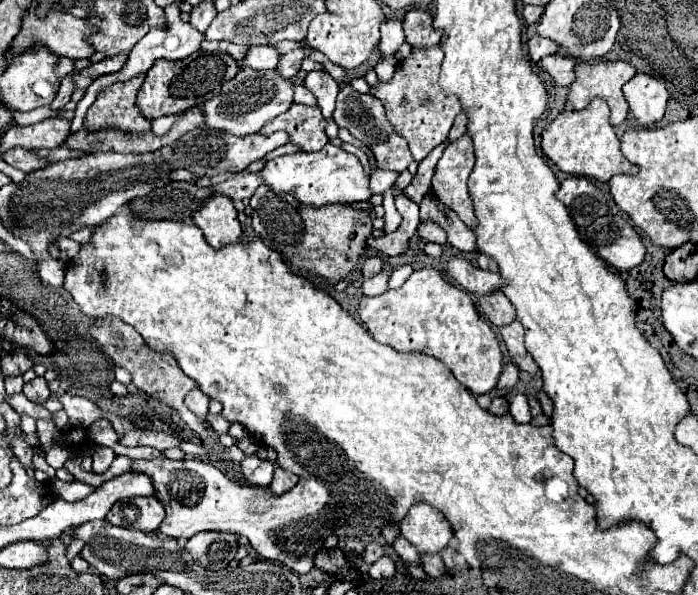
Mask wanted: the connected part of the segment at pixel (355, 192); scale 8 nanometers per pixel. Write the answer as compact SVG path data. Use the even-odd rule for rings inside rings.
M330 142L318 152L296 152L274 158L260 174L274 192L292 192L298 202L312 206L322 206L330 202L364 202L372 196L368 186L370 176L364 172L360 160Z

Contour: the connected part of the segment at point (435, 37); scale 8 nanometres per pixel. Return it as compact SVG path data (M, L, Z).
M410 10L404 16L404 34L410 46L440 44L440 30L432 26L432 14L426 10Z

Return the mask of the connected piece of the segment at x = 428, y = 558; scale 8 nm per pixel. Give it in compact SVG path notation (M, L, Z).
M420 554L420 566L430 578L440 578L446 574L446 566L440 558L440 554Z

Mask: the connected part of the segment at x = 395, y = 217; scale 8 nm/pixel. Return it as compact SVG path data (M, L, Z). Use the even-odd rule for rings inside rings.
M386 196L382 206L384 206L385 210L383 217L384 232L386 232L386 234L390 234L390 232L398 230L398 226L402 224L402 216L400 216L398 210L396 210L396 206L394 206L394 200L392 200L392 196Z

